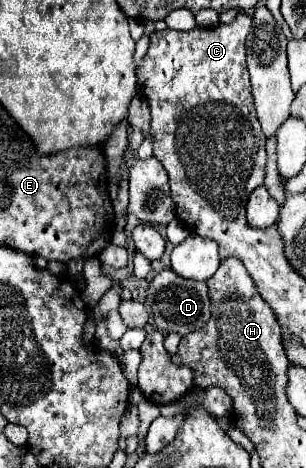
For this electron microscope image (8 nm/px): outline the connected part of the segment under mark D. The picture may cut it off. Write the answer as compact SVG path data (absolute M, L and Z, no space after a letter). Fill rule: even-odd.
M164 269L158 275L154 275L148 289L148 305L150 305L156 329L166 331L166 333L172 331L178 335L188 335L200 329L202 325L206 325L210 319L210 297L208 297L206 283L182 279L170 269Z

